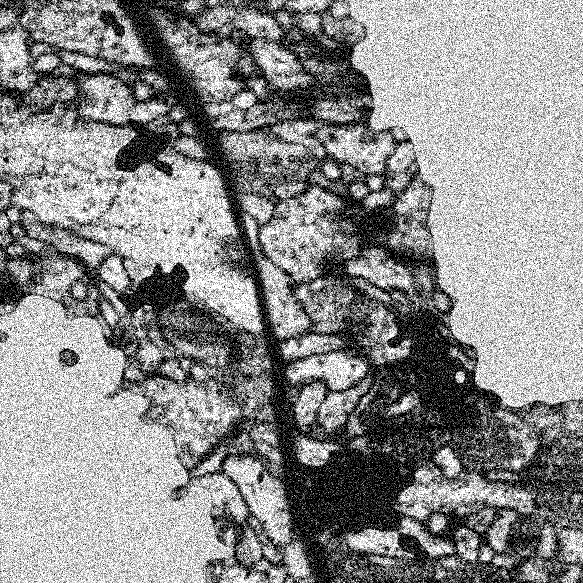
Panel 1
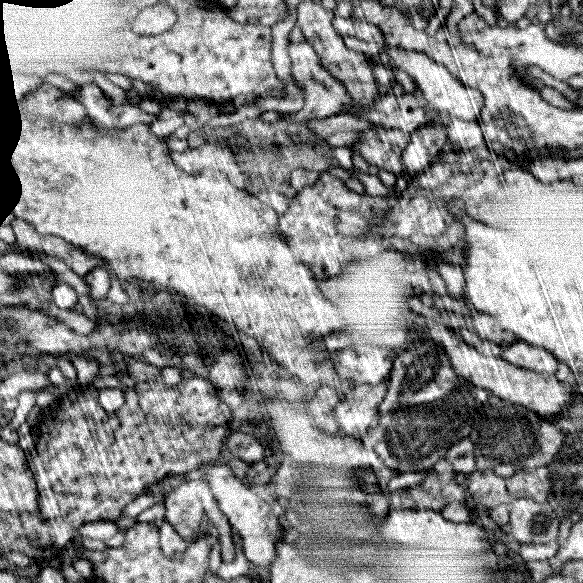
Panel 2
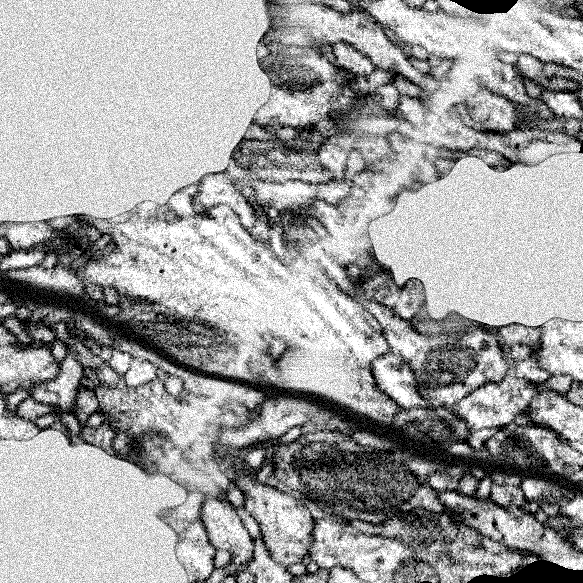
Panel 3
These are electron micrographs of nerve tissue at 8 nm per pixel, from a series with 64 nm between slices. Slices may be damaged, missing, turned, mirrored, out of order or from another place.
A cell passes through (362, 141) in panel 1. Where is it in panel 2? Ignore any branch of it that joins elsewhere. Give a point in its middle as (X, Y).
(380, 147)

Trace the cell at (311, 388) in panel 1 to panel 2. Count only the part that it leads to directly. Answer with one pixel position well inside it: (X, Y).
(321, 409)

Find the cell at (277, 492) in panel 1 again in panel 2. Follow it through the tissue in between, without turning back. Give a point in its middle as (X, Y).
(246, 510)

